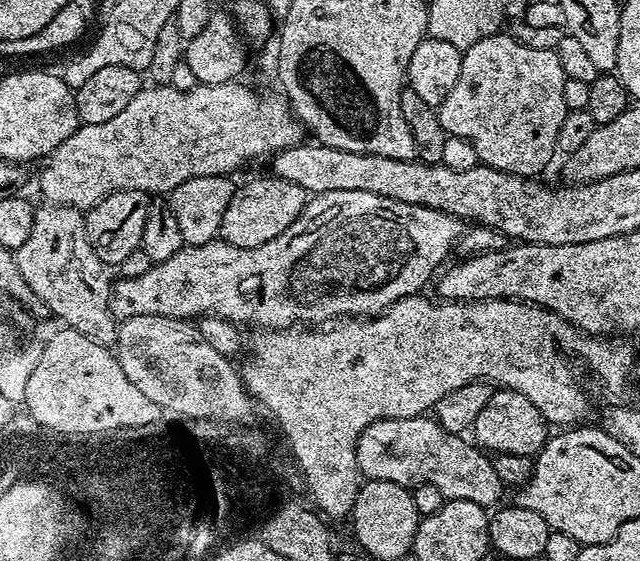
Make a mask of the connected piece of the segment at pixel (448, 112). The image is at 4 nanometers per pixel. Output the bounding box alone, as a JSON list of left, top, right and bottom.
[438,33,569,176]

